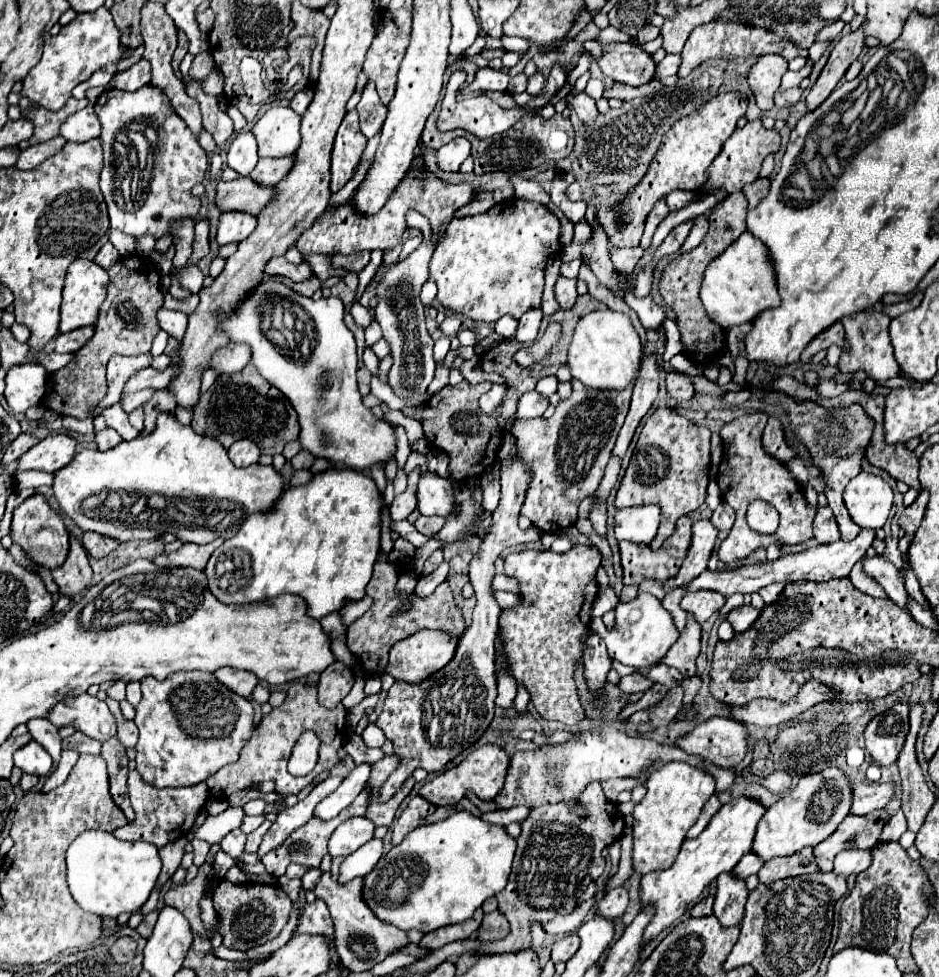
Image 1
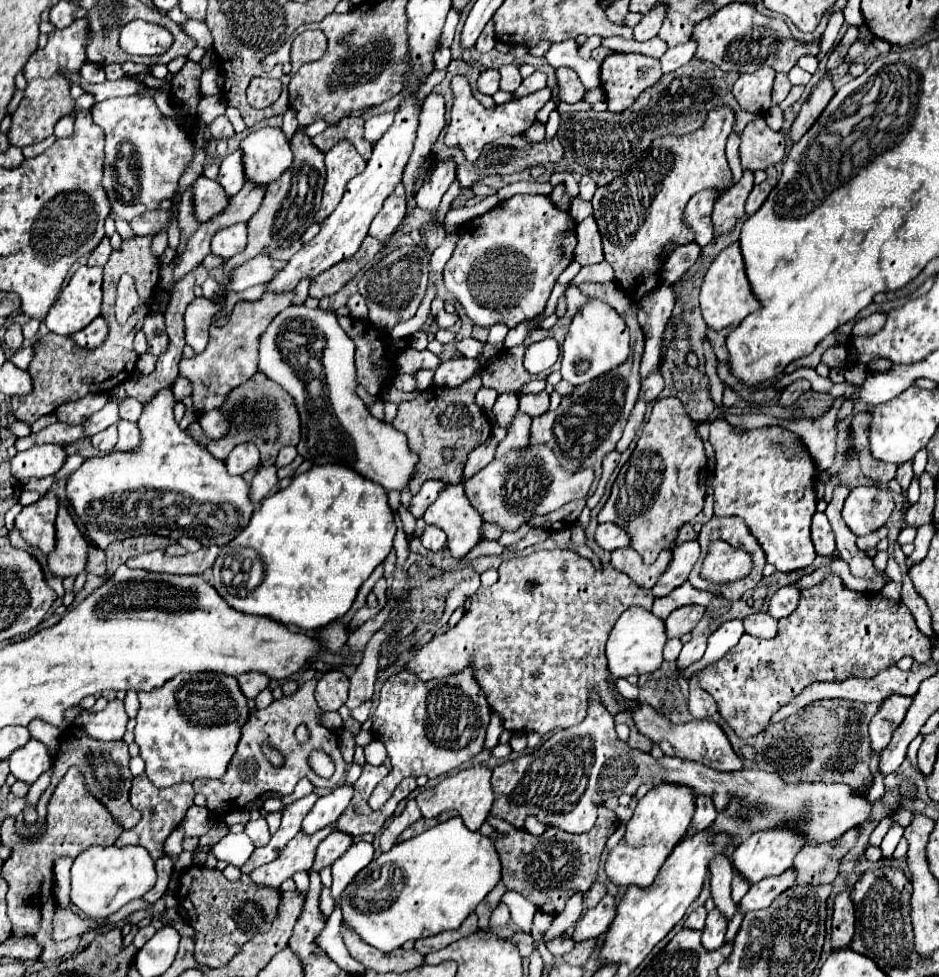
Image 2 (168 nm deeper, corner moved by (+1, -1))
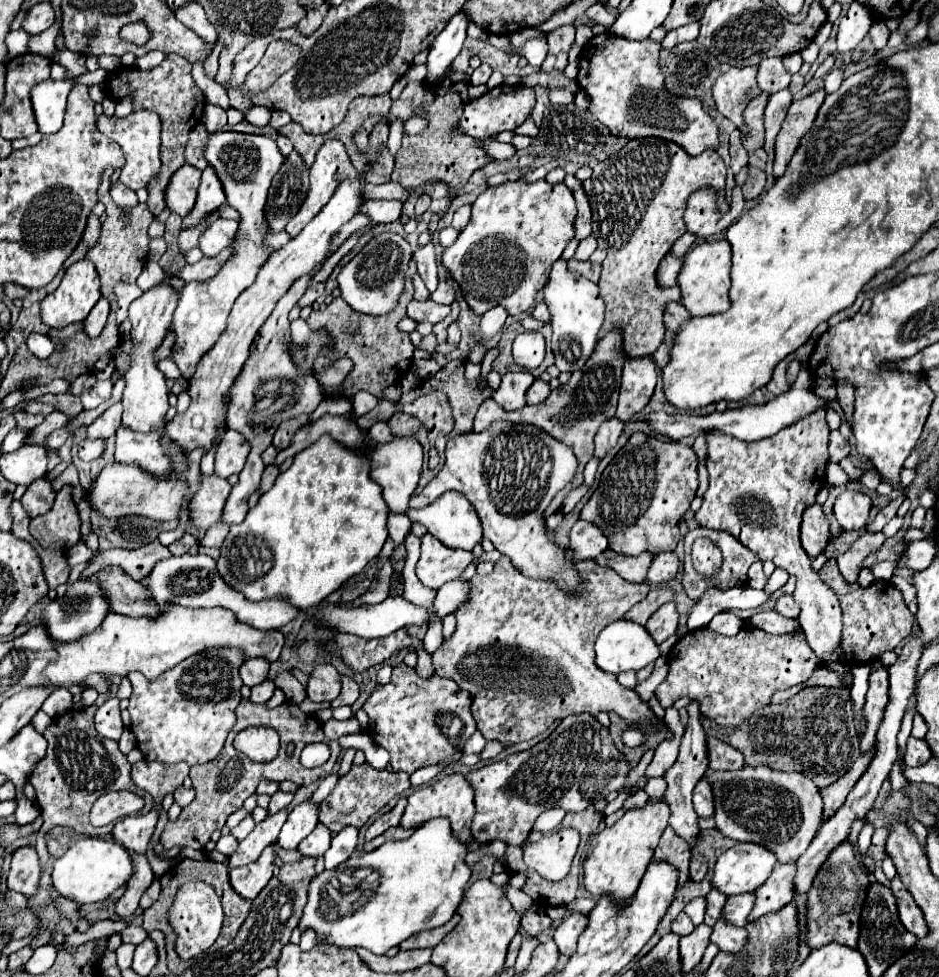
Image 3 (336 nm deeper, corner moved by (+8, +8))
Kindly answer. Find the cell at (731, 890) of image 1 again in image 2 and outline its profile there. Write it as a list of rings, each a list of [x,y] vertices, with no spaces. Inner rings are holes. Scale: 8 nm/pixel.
[[[713,908],[709,912],[705,928],[703,928],[703,938],[701,938],[701,942],[703,942],[703,946],[707,950],[715,950],[715,948],[719,948],[725,942],[727,924],[729,924],[729,920],[717,908]]]

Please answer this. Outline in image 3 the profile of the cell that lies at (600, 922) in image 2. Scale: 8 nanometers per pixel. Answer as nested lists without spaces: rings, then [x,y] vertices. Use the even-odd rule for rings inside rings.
[[[572,913],[568,915],[554,931],[554,943],[558,945],[558,951],[562,955],[572,955],[576,949],[576,941],[578,935],[582,933],[582,929],[586,929],[586,915],[580,913]]]

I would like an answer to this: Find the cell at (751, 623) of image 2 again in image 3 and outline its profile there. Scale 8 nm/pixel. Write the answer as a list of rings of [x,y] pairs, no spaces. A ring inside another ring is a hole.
[[[764,611],[764,613],[756,613],[750,623],[766,633],[772,635],[786,635],[786,633],[800,633],[800,623],[796,619],[786,619],[776,611]]]

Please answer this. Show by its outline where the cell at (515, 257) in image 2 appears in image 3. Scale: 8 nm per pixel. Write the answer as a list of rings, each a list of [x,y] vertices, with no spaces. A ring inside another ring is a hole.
[[[540,179],[534,183],[514,181],[488,187],[472,205],[472,219],[460,231],[456,243],[444,249],[442,265],[458,281],[464,299],[474,313],[484,315],[488,309],[502,305],[508,315],[520,315],[534,305],[538,291],[546,283],[546,273],[550,273],[550,265],[560,259],[564,247],[574,237],[574,219],[574,197],[564,183],[548,183],[546,179]]]

